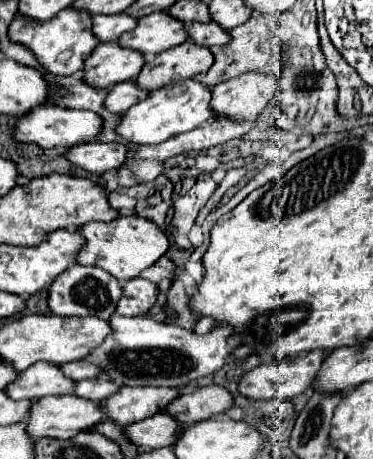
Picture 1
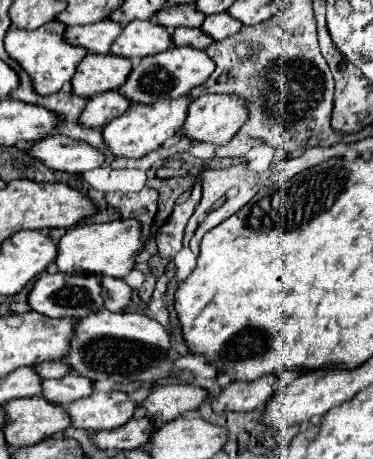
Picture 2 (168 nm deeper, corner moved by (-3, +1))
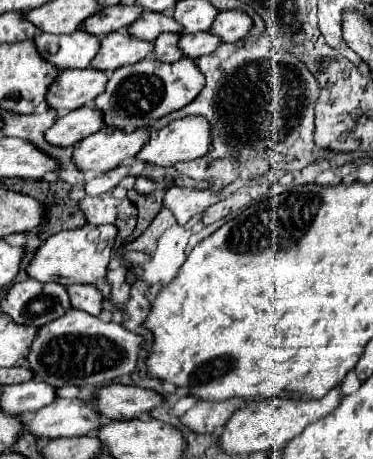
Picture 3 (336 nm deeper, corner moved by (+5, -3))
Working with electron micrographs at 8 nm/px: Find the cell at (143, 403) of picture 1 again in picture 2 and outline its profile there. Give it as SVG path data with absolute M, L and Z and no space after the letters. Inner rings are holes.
M108 391L108 393L92 393L80 401L72 401L72 405L66 405L64 411L68 413L72 427L98 431L124 425L134 417L136 407L138 403L130 401L126 393Z

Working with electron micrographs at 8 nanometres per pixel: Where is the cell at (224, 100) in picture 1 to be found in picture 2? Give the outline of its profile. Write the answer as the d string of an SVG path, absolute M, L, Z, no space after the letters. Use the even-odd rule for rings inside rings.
M202 95L190 103L188 117L178 135L196 141L224 145L248 119L246 103L232 95Z

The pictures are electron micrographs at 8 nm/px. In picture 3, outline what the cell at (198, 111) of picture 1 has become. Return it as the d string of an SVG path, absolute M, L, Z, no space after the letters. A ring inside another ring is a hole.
M102 127L94 135L88 135L76 145L74 163L86 173L100 175L112 171L122 161L132 159L140 153L140 149L148 143L152 135L152 127L142 127L132 133L122 129Z

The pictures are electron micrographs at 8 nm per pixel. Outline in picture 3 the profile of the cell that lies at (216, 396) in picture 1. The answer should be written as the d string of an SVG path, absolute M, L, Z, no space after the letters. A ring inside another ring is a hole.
M108 385L98 391L100 413L108 419L136 419L140 413L150 413L164 403L164 397L152 389Z

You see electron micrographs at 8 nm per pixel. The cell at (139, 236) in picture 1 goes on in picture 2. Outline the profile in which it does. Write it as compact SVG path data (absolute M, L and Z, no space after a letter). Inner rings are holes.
M136 219L86 223L86 225L72 227L62 235L54 265L58 267L58 271L64 271L64 273L86 271L86 273L108 275L108 277L124 277L134 267L134 261L130 257L140 249L142 249L140 223Z

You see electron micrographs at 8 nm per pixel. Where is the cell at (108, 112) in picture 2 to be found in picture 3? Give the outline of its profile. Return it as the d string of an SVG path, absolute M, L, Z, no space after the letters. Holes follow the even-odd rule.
M88 105L76 111L70 111L48 129L46 141L58 147L68 147L80 143L84 137L100 131L104 127L104 113L100 109Z

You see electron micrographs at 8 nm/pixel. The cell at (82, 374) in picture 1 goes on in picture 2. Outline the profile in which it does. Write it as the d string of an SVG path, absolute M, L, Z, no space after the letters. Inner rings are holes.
M44 361L44 363L40 363L40 365L34 365L34 369L36 369L36 373L40 373L40 377L42 379L50 379L50 377L54 377L54 379L60 379L60 377L64 377L66 373L70 373L70 369L68 369L68 365L64 363L64 361Z

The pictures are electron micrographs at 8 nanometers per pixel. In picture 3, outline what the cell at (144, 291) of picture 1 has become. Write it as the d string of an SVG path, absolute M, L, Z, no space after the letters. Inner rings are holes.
M70 285L66 287L68 289L68 295L70 295L70 301L72 301L72 307L78 307L78 309L84 309L86 313L92 313L92 315L100 315L102 313L102 293L98 287L94 285Z

